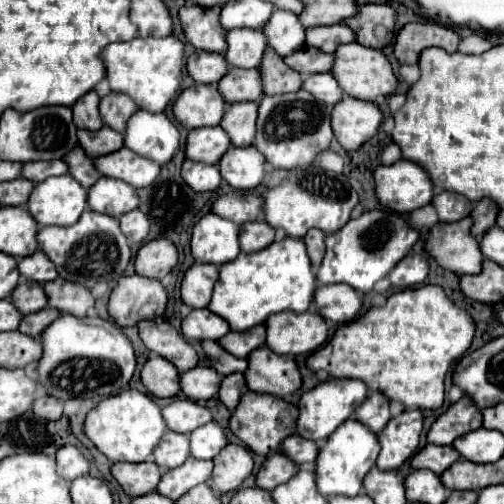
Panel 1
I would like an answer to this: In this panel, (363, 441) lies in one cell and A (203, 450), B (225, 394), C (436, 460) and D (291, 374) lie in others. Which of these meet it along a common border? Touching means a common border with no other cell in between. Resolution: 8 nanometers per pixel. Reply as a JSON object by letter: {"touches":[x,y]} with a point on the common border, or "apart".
{"A":"apart","B":"apart","C":"apart","D":"apart"}

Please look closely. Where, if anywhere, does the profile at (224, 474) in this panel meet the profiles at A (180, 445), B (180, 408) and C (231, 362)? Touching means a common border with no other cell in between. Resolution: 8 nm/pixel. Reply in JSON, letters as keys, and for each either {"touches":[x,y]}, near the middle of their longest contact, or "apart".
{"A":"apart","B":"apart","C":"apart"}

